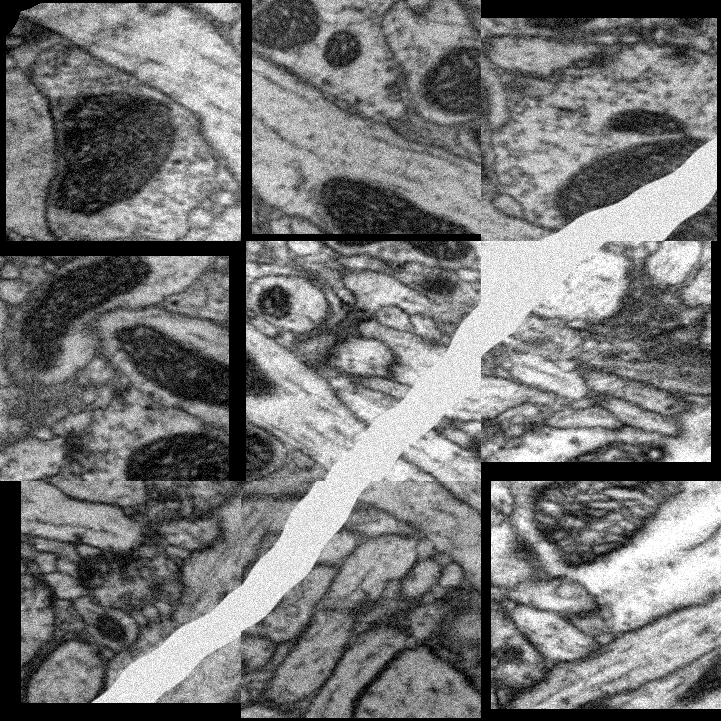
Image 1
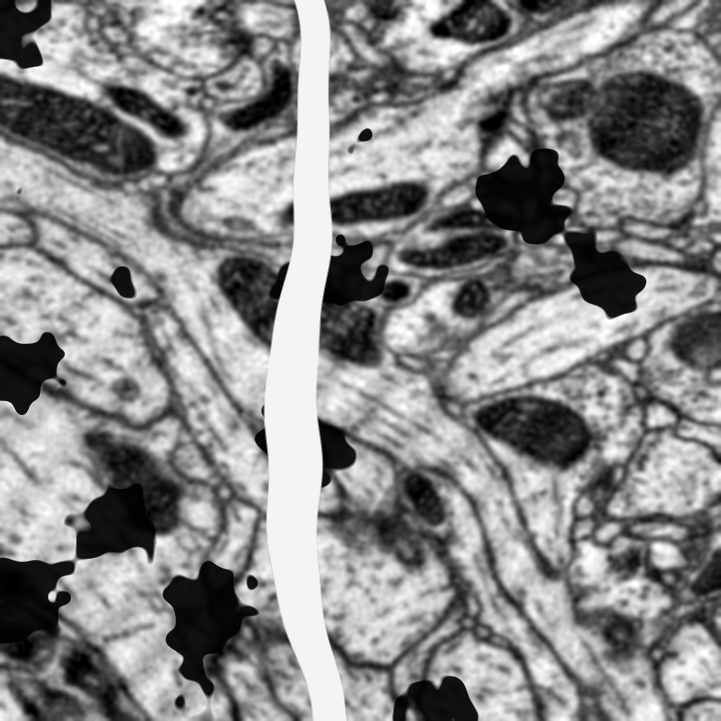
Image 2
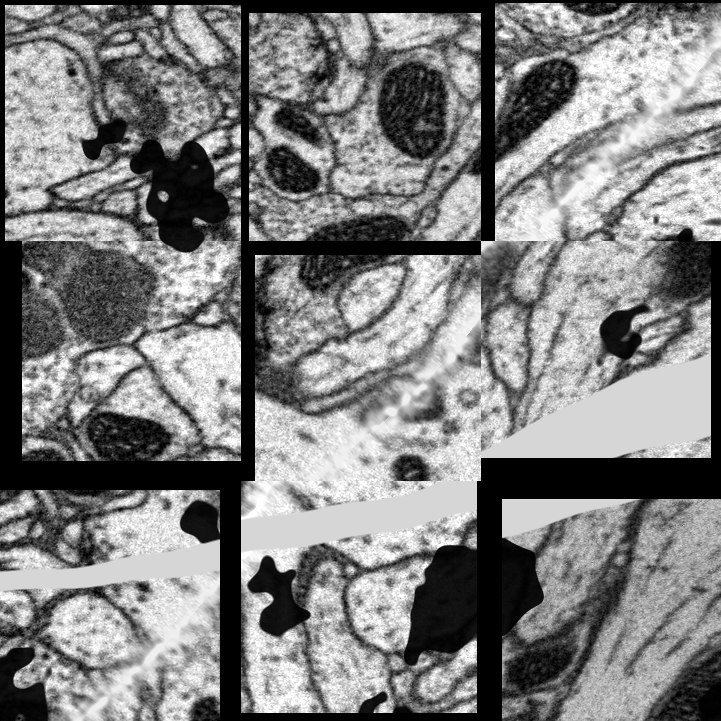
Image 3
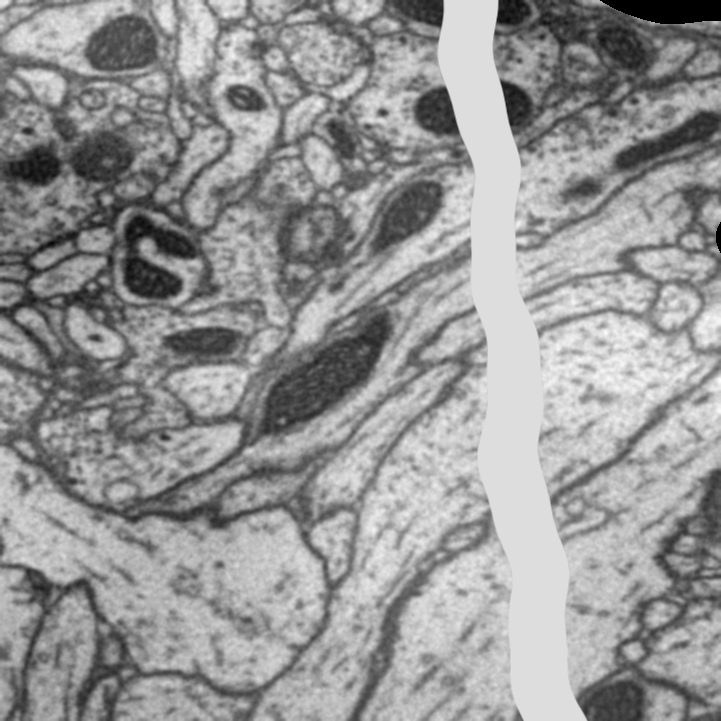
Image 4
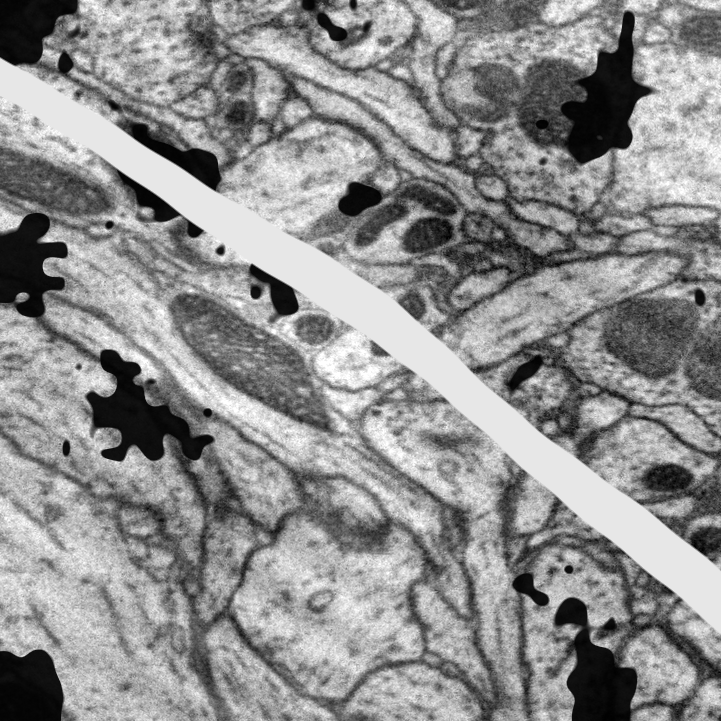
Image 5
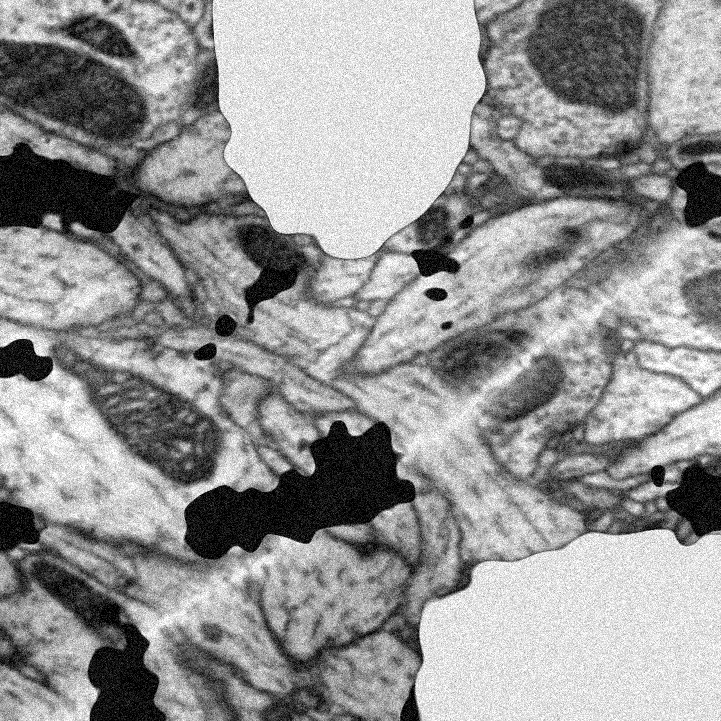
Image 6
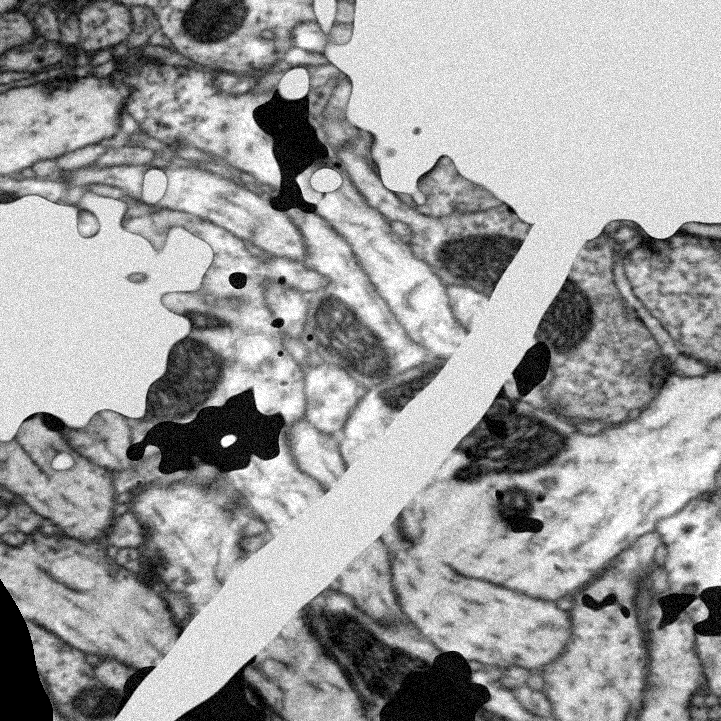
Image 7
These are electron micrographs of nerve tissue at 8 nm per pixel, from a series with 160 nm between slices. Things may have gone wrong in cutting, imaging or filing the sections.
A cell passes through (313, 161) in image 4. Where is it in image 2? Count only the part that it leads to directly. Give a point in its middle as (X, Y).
(336, 57)

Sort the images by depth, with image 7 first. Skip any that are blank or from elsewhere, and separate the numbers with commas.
7, 3, 4, 5, 2, 6, 1

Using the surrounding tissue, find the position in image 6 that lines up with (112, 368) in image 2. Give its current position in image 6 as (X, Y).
(126, 325)

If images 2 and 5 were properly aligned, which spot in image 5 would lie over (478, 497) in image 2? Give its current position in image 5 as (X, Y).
(409, 530)

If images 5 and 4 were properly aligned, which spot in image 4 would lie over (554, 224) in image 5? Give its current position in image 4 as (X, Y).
(23, 277)

